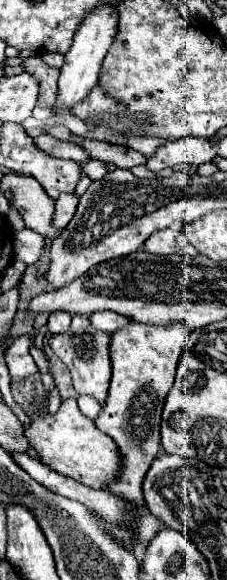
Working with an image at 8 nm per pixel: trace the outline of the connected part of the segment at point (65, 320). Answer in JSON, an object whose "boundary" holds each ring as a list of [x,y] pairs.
{"boundary":[[[53,313],[47,321],[47,327],[51,333],[65,333],[71,325],[71,315],[69,313]]]}

